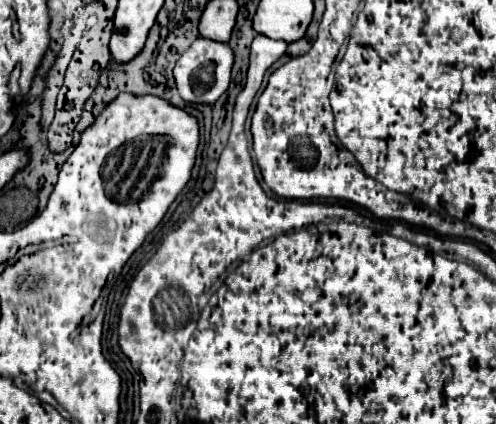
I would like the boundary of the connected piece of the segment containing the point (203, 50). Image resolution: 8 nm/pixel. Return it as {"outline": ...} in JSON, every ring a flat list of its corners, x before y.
{"outline":[[196,38,192,46,180,56,174,68,176,88,182,100,190,104,210,104,212,106,226,92,230,84,232,62,234,62,234,54,228,44,206,40,206,38]]}

